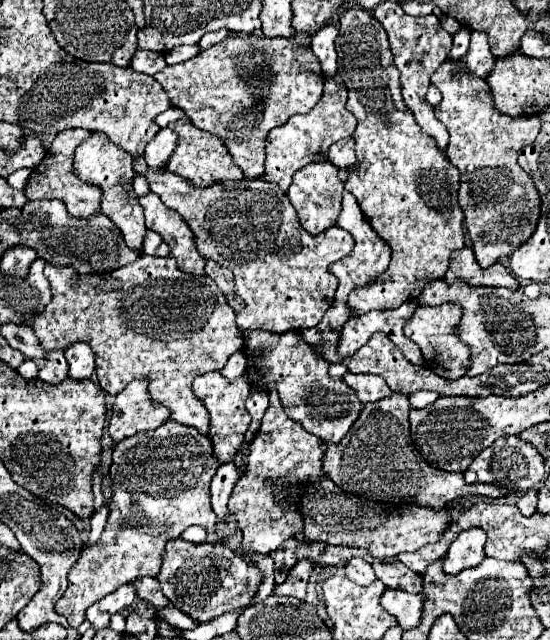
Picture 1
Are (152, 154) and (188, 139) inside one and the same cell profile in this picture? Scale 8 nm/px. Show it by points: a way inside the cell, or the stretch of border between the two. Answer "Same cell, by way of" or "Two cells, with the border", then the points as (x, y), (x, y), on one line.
Two cells, with the border (164, 167), (169, 162), (171, 155), (173, 155), (173, 151), (177, 149), (177, 145), (179, 142), (179, 136), (169, 126)

